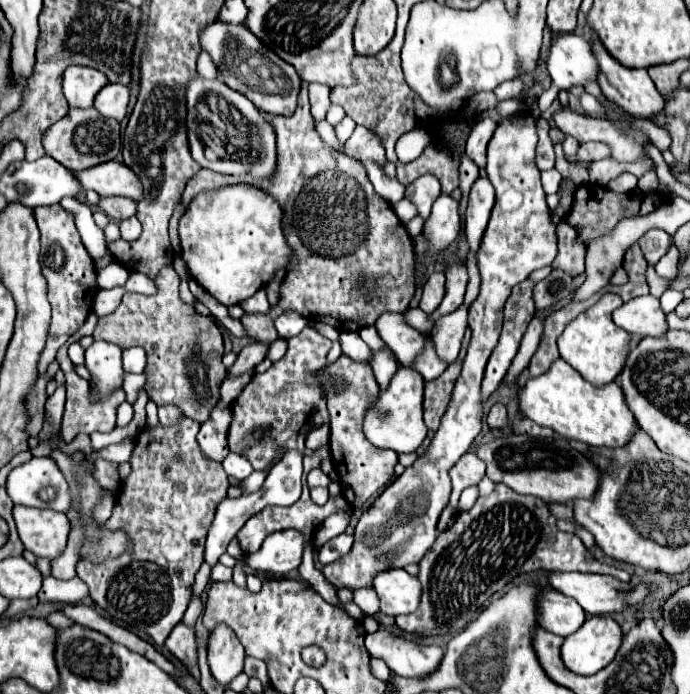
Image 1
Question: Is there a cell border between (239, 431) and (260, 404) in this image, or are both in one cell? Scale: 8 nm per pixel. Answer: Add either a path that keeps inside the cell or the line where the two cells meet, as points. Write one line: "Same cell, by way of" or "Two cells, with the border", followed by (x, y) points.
Same cell, by way of (244, 430), (247, 408)

